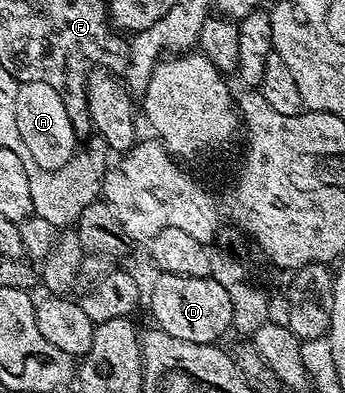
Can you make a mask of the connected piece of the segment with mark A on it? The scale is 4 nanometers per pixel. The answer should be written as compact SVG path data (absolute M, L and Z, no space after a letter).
M24 82L19 85L16 92L16 128L20 128L20 140L24 140L29 161L42 169L58 170L76 154L76 135L72 120L68 120L68 108L64 108L64 100L60 100L56 88L48 84Z

